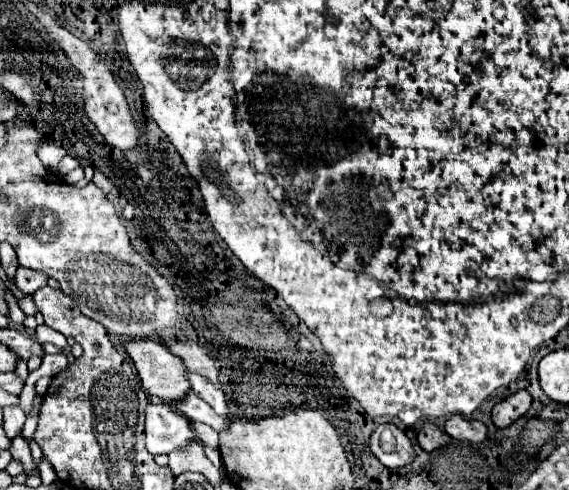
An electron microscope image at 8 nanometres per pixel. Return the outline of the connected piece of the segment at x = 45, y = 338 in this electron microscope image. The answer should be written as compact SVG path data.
M39 325L39 327L35 329L35 341L37 341L39 345L53 343L53 345L57 345L57 347L61 347L61 349L67 345L65 335L57 333L55 329L51 329L51 327L47 327L47 325Z

